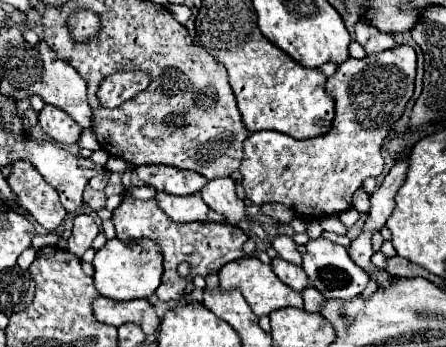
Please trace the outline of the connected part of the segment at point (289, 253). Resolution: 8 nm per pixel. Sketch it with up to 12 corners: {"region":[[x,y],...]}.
{"region":[[276,235],[272,247],[282,259],[302,263],[296,243],[288,235]]}

